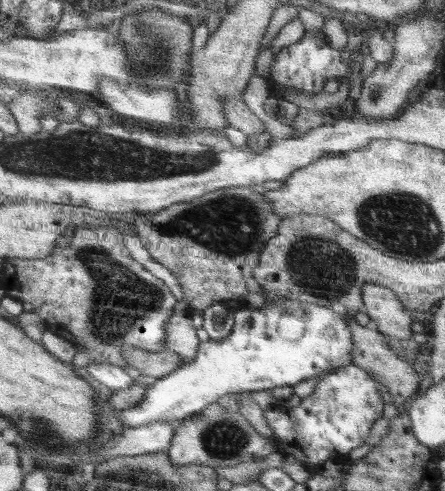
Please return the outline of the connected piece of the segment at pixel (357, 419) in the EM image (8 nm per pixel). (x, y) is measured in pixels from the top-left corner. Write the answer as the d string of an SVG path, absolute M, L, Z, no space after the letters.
M350 364L320 379L312 394L305 396L298 406L286 408L285 413L284 408L266 410L266 421L277 435L276 452L286 457L293 456L304 466L311 467L323 465L337 454L347 456L355 448L361 447L366 442L372 425L383 417L384 401L378 395L378 386L376 377L365 369Z

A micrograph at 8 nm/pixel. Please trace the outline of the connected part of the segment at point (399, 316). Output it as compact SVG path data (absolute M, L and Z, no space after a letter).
M366 282L363 289L366 314L378 326L378 332L408 340L412 336L410 310L401 303L397 293L379 284Z

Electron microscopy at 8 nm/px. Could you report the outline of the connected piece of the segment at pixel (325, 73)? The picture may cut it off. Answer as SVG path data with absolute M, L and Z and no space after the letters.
M305 33L298 43L284 45L274 57L269 69L270 74L266 79L270 88L273 85L288 86L288 88L295 88L296 92L318 94L324 90L325 83L329 79L342 78L351 72L350 51L347 48L334 50L326 42L323 34Z

